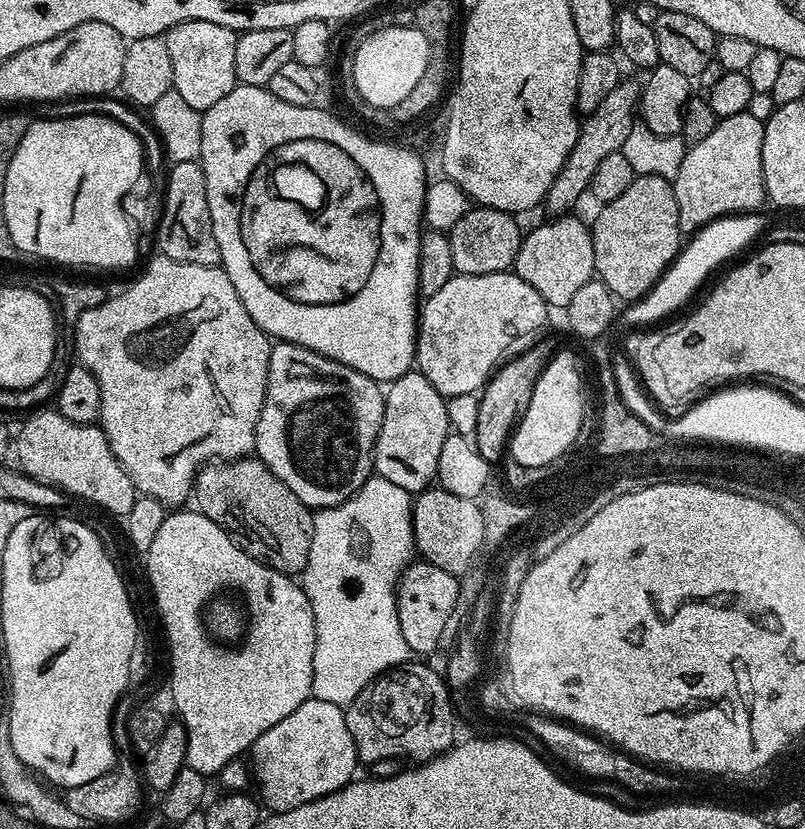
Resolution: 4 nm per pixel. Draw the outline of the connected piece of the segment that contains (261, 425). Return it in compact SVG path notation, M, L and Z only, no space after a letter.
M276 342L272 345L270 354L270 366L268 367L268 385L266 386L266 398L262 406L262 414L256 423L256 447L255 455L262 461L275 476L282 478L290 490L300 501L310 510L319 510L321 508L333 508L342 502L346 502L350 497L356 494L356 491L368 481L369 476L373 475L374 465L372 463L372 451L376 448L376 439L378 430L382 426L382 414L384 413L384 393L385 389L377 381L372 380L366 374L362 374L353 368L345 368L337 360L326 358L309 348L303 348L297 344L285 344Z

